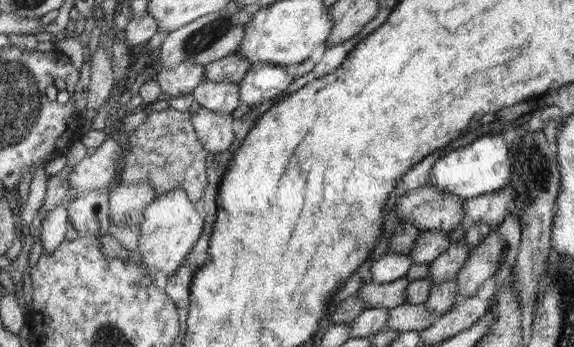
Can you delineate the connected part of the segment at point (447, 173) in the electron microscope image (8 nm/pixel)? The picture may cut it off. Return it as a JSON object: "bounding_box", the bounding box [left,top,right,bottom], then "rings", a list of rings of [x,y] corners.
{"bounding_box":[429,134,512,200],"rings":[[[504,134],[482,136],[472,144],[460,146],[458,150],[452,150],[446,153],[446,156],[436,160],[429,174],[429,184],[437,186],[442,192],[455,194],[464,200],[506,187],[512,174],[510,147],[511,144],[504,142]]]}

